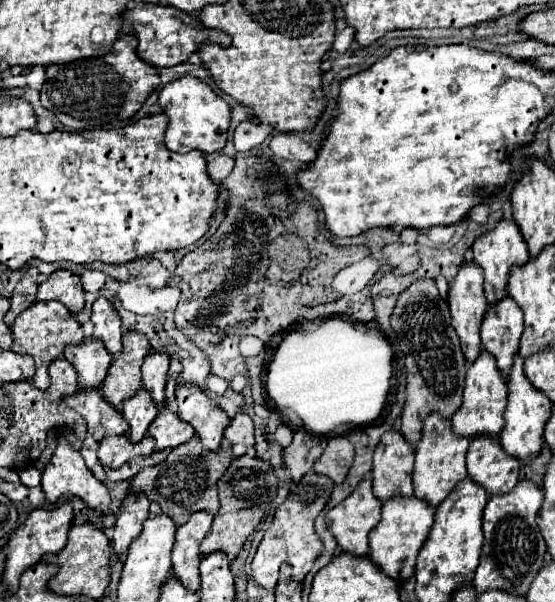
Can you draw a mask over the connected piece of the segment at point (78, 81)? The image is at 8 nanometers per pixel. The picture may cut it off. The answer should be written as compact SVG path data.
M122 34L114 42L112 50L104 58L92 60L90 66L48 66L46 82L40 90L42 106L50 110L68 130L118 128L120 122L140 110L144 100L160 82L156 68L136 56L136 44L136 36Z

